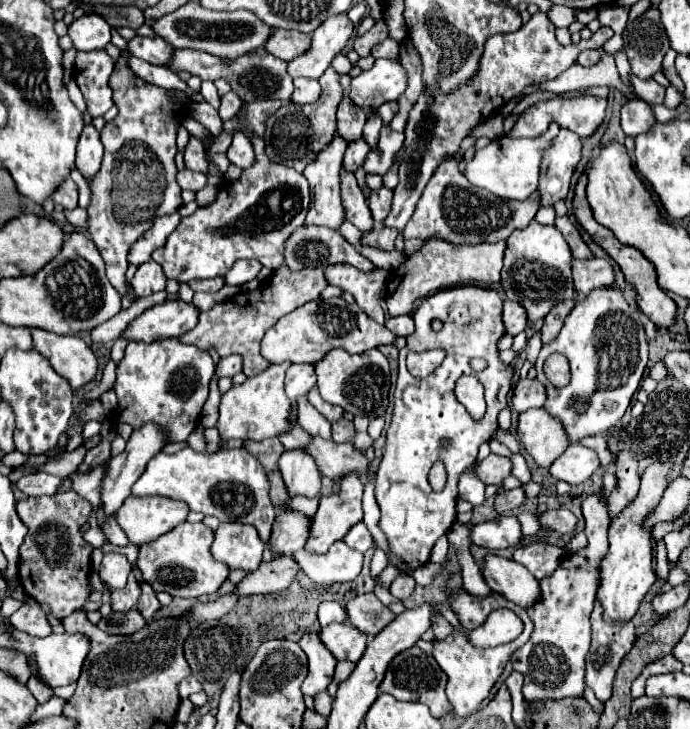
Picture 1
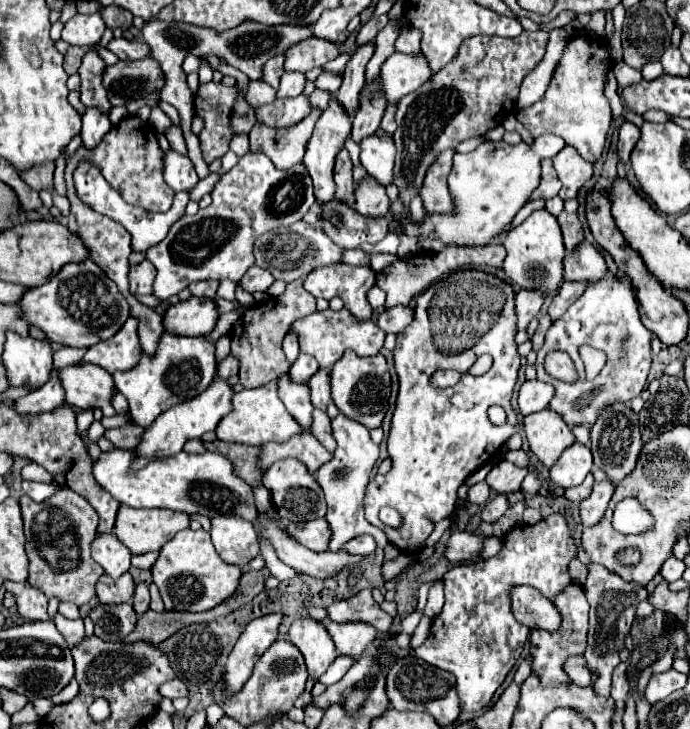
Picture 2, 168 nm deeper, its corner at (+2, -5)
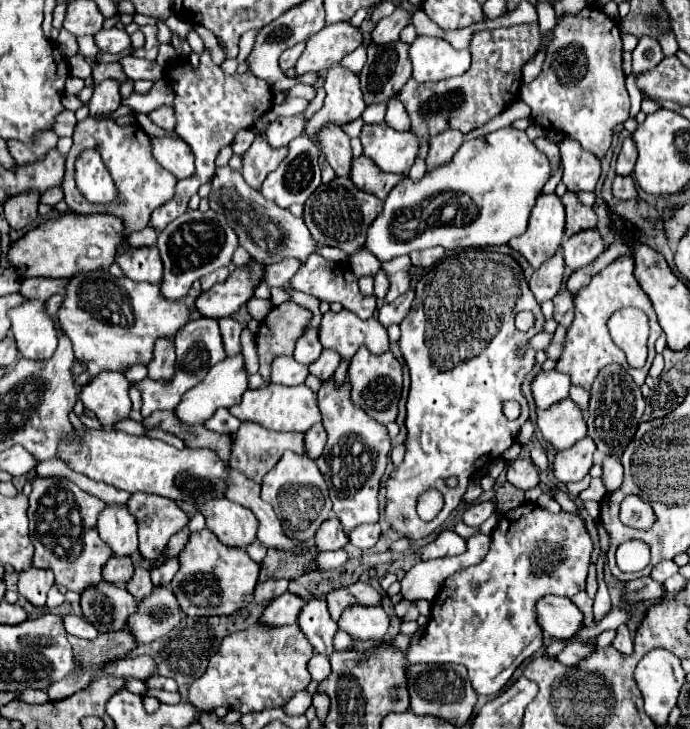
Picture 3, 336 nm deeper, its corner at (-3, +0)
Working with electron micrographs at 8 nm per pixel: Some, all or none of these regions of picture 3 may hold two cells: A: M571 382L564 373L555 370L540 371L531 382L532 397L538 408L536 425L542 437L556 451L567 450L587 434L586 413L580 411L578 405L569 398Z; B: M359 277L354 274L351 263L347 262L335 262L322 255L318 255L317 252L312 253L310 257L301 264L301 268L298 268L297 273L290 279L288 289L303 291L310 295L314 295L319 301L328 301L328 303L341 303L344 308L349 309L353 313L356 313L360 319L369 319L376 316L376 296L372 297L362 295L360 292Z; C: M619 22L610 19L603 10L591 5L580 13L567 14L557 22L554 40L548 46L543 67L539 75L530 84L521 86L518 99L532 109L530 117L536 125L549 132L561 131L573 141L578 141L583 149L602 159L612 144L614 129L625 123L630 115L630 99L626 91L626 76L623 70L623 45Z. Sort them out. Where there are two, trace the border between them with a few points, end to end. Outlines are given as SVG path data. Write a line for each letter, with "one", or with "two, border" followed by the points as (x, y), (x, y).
A: two, border (568, 398), (558, 400), (547, 408), (538, 409)
B: one
C: one

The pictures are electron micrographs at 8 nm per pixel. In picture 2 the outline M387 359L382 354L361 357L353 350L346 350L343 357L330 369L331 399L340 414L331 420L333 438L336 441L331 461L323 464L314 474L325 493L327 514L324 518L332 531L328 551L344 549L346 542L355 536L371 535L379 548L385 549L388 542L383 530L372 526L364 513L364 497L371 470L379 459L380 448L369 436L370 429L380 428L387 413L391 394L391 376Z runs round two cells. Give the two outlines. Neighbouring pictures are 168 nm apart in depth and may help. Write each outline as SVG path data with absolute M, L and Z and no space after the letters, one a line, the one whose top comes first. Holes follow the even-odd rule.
M346 350L343 357L330 369L331 399L347 418L356 420L369 429L380 428L387 413L391 394L391 376L387 359L382 354L361 357Z
M337 414L331 420L333 438L336 441L335 450L332 452L331 461L323 464L314 474L317 483L325 493L327 514L324 518L332 531L331 540L328 543L328 551L337 552L344 549L346 542L350 542L355 536L371 535L379 548L385 549L388 542L383 530L372 526L364 513L364 497L371 470L379 459L380 448L369 436L370 429L356 420L351 420L345 414Z

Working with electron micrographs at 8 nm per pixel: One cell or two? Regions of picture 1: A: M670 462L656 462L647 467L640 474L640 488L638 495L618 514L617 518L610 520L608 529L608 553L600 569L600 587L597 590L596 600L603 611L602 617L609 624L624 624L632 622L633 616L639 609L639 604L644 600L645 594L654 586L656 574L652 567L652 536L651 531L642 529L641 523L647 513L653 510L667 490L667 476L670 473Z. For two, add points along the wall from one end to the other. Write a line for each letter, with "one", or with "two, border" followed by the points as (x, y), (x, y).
A: one

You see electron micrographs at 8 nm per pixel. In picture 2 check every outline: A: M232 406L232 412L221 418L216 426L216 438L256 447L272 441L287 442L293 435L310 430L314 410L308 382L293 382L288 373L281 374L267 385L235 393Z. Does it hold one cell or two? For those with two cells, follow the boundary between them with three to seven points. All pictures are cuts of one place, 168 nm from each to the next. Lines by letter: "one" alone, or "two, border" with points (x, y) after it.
A: two, border (278, 379), (278, 398), (303, 431)

